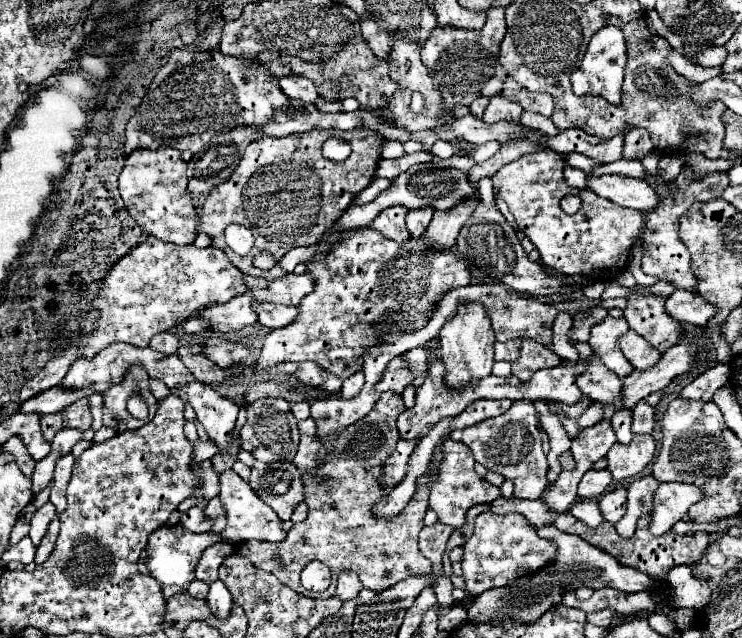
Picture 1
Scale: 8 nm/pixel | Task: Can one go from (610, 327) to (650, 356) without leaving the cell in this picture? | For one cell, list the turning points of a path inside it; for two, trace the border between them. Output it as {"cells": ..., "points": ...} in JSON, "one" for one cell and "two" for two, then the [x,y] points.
{"cells":"two","points":[[630,329],[617,340],[617,344],[634,369]]}

